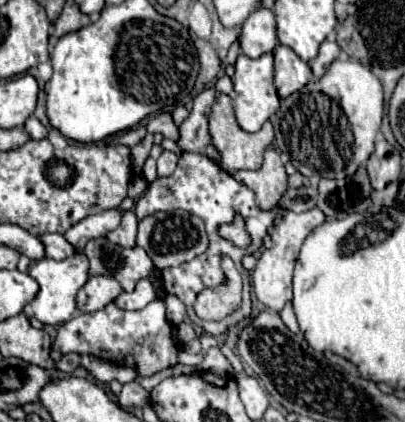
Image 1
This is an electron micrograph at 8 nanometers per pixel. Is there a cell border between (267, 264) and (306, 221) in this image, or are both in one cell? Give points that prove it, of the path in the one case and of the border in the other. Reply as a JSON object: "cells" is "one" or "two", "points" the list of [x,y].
{"cells":"one","points":[[270,260]]}

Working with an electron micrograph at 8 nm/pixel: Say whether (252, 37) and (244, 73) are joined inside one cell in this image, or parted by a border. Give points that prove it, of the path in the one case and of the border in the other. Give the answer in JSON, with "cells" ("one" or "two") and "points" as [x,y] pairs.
{"cells":"two","points":[[239,52],[242,52],[243,54],[245,54],[245,56],[254,59],[260,58],[261,56],[263,56],[263,54],[273,53]]}

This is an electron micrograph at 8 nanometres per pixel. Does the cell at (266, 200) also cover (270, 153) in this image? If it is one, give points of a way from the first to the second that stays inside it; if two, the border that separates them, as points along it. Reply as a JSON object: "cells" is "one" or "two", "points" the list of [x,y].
{"cells":"one","points":[[269,177]]}

